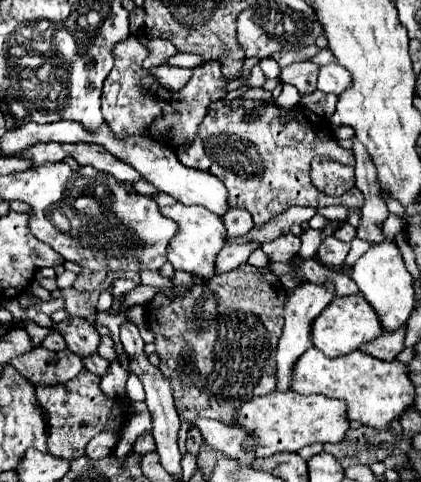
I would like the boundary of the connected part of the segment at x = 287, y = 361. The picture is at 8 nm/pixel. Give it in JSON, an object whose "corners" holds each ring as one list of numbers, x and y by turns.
{"corners":[[304,282,300,288,294,288,288,292,286,296,286,306,284,306,284,316,286,316,286,324,284,324,284,334,278,342,278,354,276,354,276,362,278,362,278,390,286,392,290,388,290,380,292,380,292,370,296,360,308,350,312,348,312,340,310,340,310,324,312,320,330,304,330,300,334,298,332,294,332,282,328,282,328,286,316,286,310,282]]}

